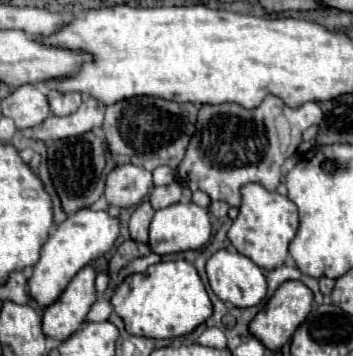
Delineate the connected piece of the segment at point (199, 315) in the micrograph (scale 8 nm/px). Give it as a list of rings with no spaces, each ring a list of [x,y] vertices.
[[[168,260],[146,272],[126,276],[112,294],[112,308],[124,320],[128,334],[146,338],[176,338],[190,334],[212,314],[212,302],[196,272],[186,260]]]

